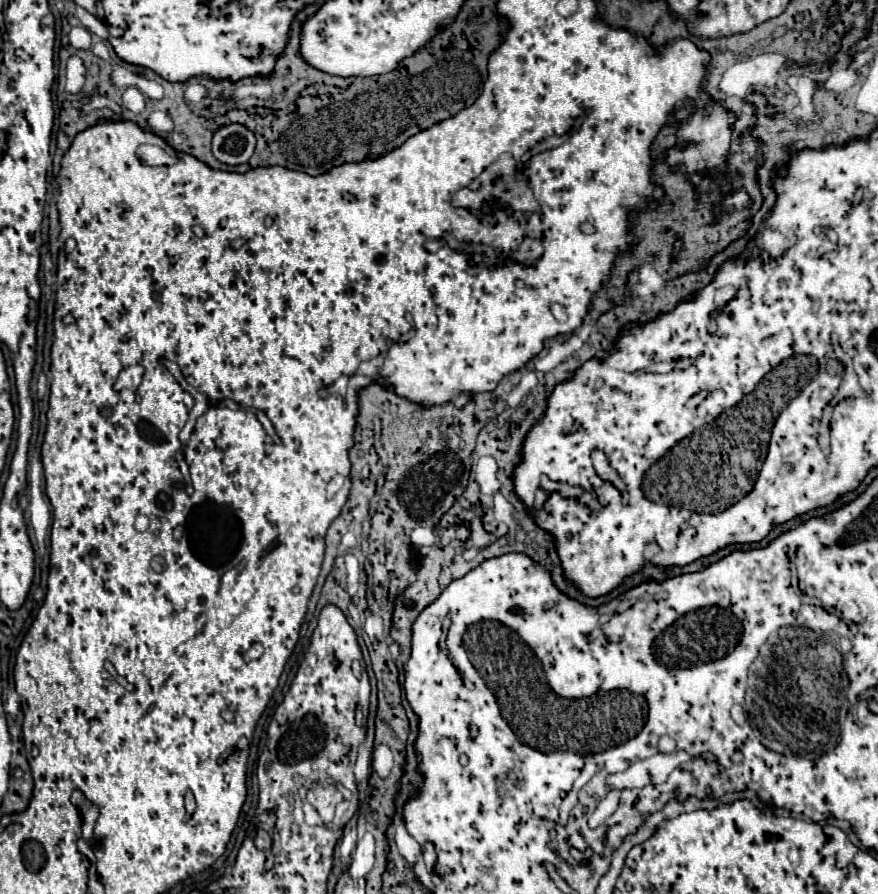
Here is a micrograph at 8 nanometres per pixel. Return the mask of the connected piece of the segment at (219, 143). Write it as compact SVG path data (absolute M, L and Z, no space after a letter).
M239 122L221 126L213 134L213 156L223 164L235 166L247 162L253 150L255 150L255 134Z

